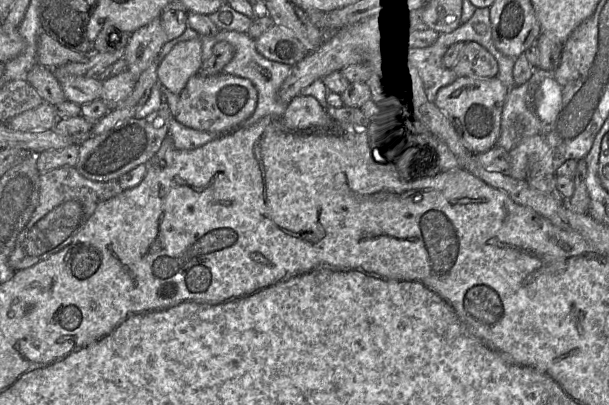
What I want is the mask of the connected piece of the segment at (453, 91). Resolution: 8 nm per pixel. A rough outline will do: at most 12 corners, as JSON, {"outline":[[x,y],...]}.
{"outline":[[457,77],[434,104],[464,146],[497,144],[509,91],[498,77]]}

